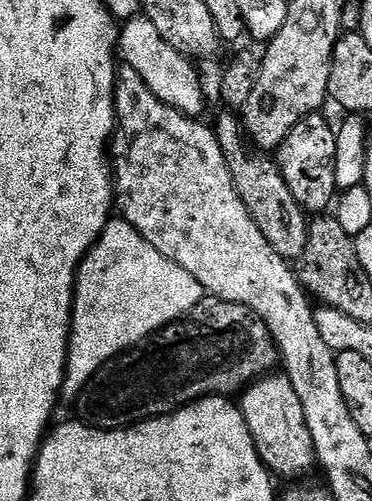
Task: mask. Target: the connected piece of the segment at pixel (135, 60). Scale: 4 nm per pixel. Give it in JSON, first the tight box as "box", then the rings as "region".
{"box":[118,17,206,117],"region":[[[144,17],[125,20],[120,27],[118,51],[121,62],[125,66],[136,69],[144,85],[148,85],[148,89],[152,89],[152,93],[156,93],[156,97],[160,97],[164,105],[191,117],[201,116],[201,111],[206,107],[206,95],[202,92],[202,79],[194,68],[197,66],[185,55],[172,49],[168,41],[164,41],[164,37],[160,37],[152,21]]]}

